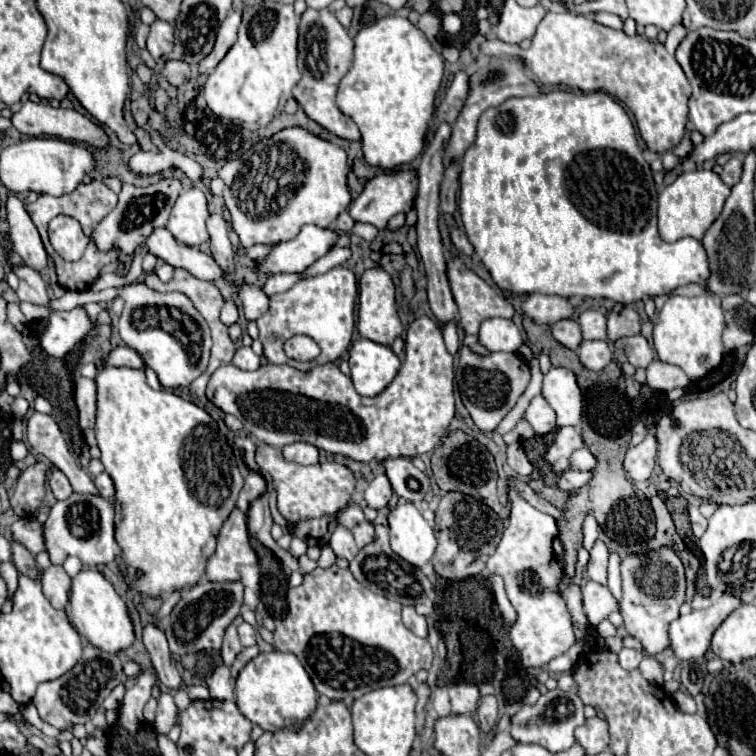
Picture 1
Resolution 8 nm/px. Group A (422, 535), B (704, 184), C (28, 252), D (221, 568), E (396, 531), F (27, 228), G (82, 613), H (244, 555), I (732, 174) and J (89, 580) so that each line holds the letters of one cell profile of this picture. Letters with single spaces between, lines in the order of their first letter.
A E
B
C F
D H
G J
I

